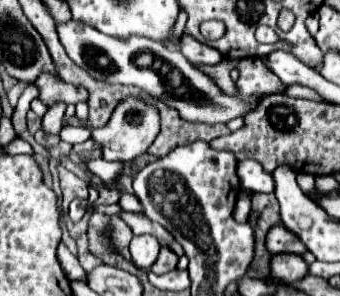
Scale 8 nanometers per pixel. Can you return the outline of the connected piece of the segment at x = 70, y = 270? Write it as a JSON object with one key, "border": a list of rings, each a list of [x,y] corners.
{"border":[[[60,242],[60,246],[58,246],[58,260],[60,260],[62,270],[68,274],[70,280],[74,280],[74,278],[82,278],[82,276],[84,276],[84,280],[86,280],[88,274],[82,270],[82,266],[78,264],[78,258],[70,254],[70,250],[64,246],[64,242]]]}

